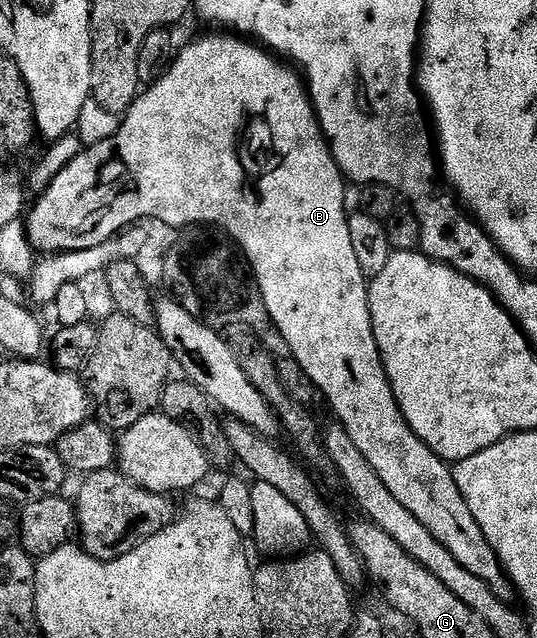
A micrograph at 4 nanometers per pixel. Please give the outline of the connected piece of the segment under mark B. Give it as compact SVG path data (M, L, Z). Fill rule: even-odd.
M217 34L221 36L201 36L194 44L189 44L185 49L174 55L165 73L148 85L133 101L129 111L124 113L119 130L111 138L107 138L98 144L90 144L77 155L43 191L36 197L37 201L28 209L24 217L25 235L29 237L29 243L41 254L56 254L58 252L78 252L88 250L90 246L99 246L99 242L107 242L112 236L137 223L143 218L159 218L159 222L167 222L174 230L189 228L192 224L214 224L222 228L230 236L232 243L243 253L249 261L249 267L257 281L261 291L261 300L265 303L266 310L273 320L277 333L284 340L285 345L291 350L291 354L299 362L299 366L311 378L314 389L325 395L327 403L333 407L336 423L342 424L355 446L371 462L375 474L383 478L383 486L395 494L439 542L451 552L455 562L463 566L463 570L471 570L479 582L485 582L504 604L512 605L518 599L517 589L514 588L509 573L499 562L495 550L487 542L479 522L475 522L475 514L467 506L463 494L459 494L459 486L455 482L450 465L436 456L418 436L413 433L411 426L403 418L401 407L393 393L391 382L385 373L385 367L379 354L379 346L375 342L373 333L373 319L369 309L369 286L363 270L359 270L359 258L355 258L355 246L351 243L351 230L349 229L350 213L346 211L344 204L344 190L347 185L339 165L335 162L333 153L329 150L329 141L321 133L321 126L317 122L317 114L313 111L313 101L309 99L304 79L284 59L270 54L262 45L250 42L236 34Z

